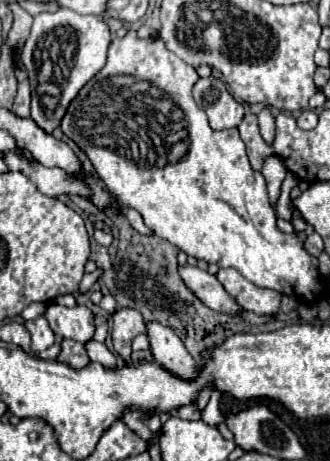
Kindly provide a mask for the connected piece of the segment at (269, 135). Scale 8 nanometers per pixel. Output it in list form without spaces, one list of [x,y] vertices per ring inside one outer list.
[[[264,108],[258,114],[258,122],[260,122],[260,134],[266,140],[266,144],[272,144],[274,140],[274,116],[270,112],[270,108]]]

